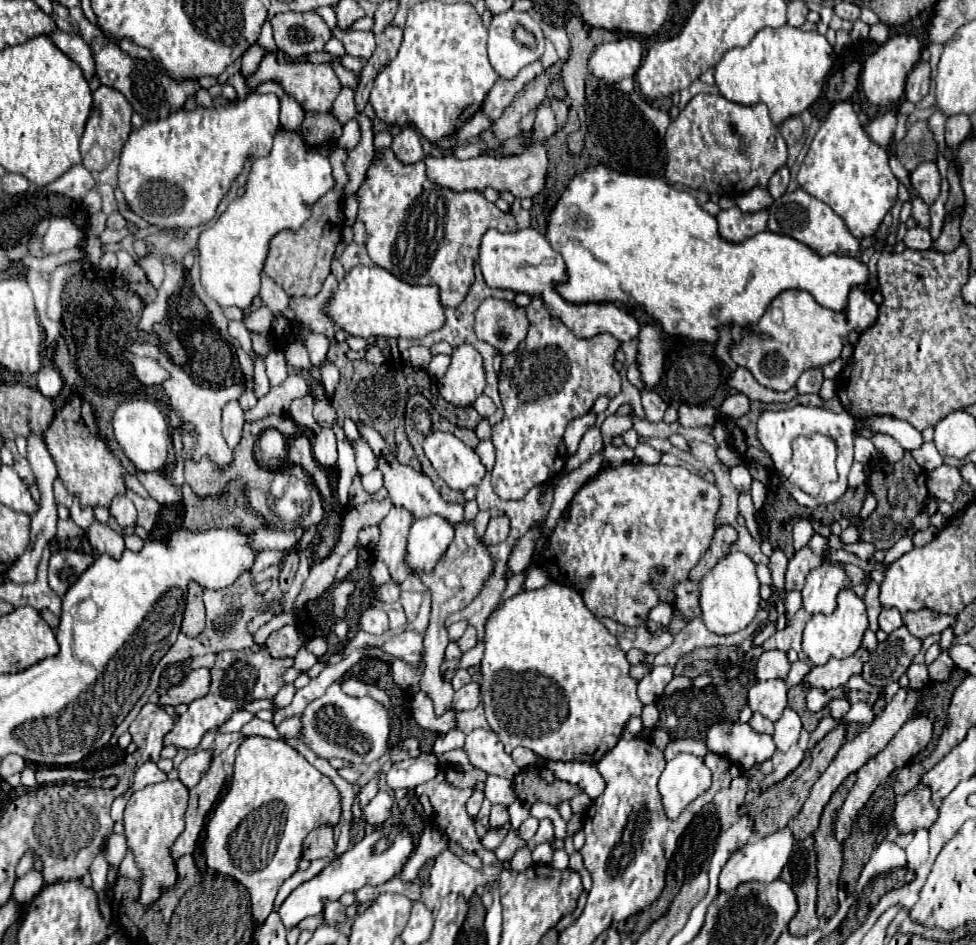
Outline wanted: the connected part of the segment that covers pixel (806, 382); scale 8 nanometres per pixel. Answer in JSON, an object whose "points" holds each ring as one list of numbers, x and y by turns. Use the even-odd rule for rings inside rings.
{"points":[[812,368,805,371,797,380,795,388,799,394,817,394,823,384,823,372,821,368]]}

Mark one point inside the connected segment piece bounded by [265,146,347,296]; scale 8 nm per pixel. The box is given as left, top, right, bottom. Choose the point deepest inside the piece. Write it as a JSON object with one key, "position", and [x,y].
{"position":[299,262]}

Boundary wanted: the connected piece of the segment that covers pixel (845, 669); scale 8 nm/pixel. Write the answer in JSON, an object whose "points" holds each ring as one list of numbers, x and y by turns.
{"points":[[859,648,855,654,843,660,831,658,827,664,811,668,811,672,805,676,803,682,823,690,845,686,853,674,861,674,861,666,867,662,867,658,869,658,869,650,865,648]]}

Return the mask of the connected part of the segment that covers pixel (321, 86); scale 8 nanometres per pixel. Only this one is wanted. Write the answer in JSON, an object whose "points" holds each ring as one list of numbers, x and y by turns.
{"points":[[265,54,261,64,259,64,259,70,253,74,253,76,247,76,247,82,251,88,259,86,261,82,267,82,267,80,277,80,283,90,293,96,297,102,301,102,301,106,307,110,307,112,329,112,339,90,341,90,341,84,339,84,339,78,335,76,333,68,329,64,309,64,309,62,285,62,285,64,279,64,275,54]]}

